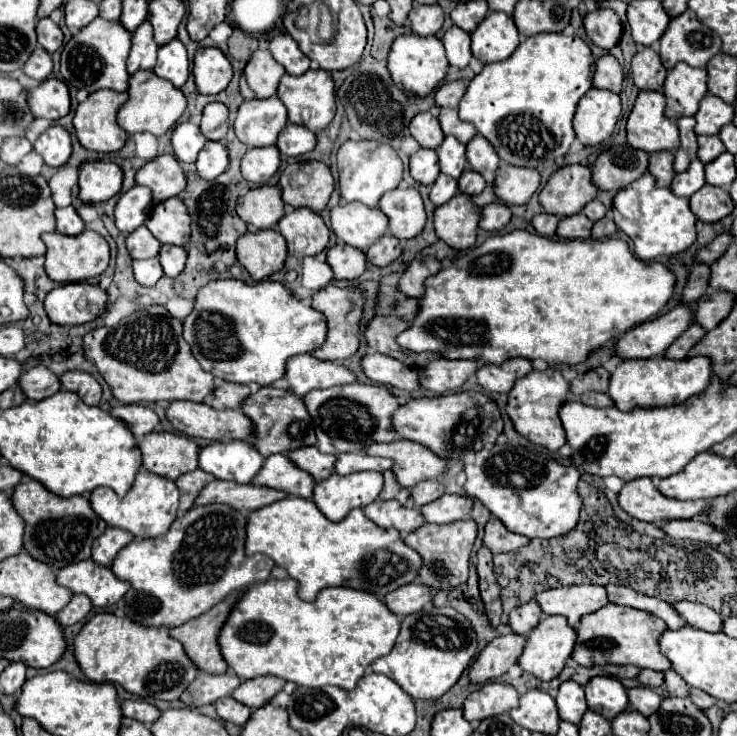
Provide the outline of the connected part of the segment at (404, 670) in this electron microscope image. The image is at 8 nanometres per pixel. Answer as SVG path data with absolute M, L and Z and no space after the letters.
M426 607L402 619L394 649L386 657L376 659L370 665L370 669L374 673L382 673L390 677L392 681L396 681L412 699L440 699L458 681L458 677L464 673L464 669L474 659L474 655L476 655L476 633L470 621L452 607Z

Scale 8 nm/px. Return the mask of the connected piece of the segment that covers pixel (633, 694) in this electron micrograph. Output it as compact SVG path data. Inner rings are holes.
M650 687L630 689L628 697L630 697L630 707L636 709L636 711L640 711L646 717L650 717L652 713L656 713L658 707L660 707L660 703L662 703L662 697L658 693L654 693Z

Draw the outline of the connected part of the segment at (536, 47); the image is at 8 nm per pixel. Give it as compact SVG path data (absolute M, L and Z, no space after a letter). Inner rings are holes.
M532 35L526 41L522 41L506 61L484 65L482 73L478 73L472 79L466 95L460 101L460 119L474 123L478 133L494 145L502 161L514 163L518 167L540 167L540 163L544 163L546 159L564 157L572 141L576 139L572 129L572 117L576 113L580 97L592 87L592 73L592 51L578 35Z

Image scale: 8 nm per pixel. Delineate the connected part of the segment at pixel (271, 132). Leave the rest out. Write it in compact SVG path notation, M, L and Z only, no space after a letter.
M274 95L268 99L244 101L234 121L234 131L248 147L274 145L288 123L286 105Z

